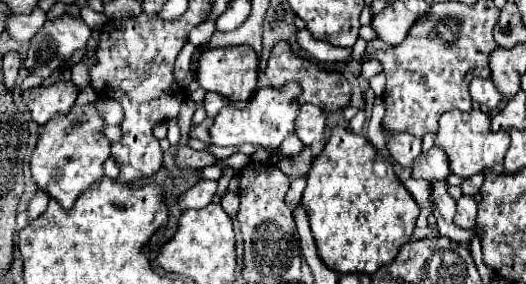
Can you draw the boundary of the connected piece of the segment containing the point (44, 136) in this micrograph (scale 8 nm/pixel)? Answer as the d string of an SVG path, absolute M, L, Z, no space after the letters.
M75 104L69 110L69 114L57 114L57 116L53 116L53 120L49 120L49 124L39 128L39 142L31 156L31 172L33 172L33 178L39 184L39 188L43 188L49 196L53 196L57 202L61 202L61 206L65 210L69 210L73 206L73 202L77 200L77 196L81 192L85 192L85 188L89 188L91 184L95 184L103 178L103 162L107 158L111 158L111 142L103 134L103 128L105 128L103 116L97 114L97 110L93 110L93 104L87 104L87 106Z

